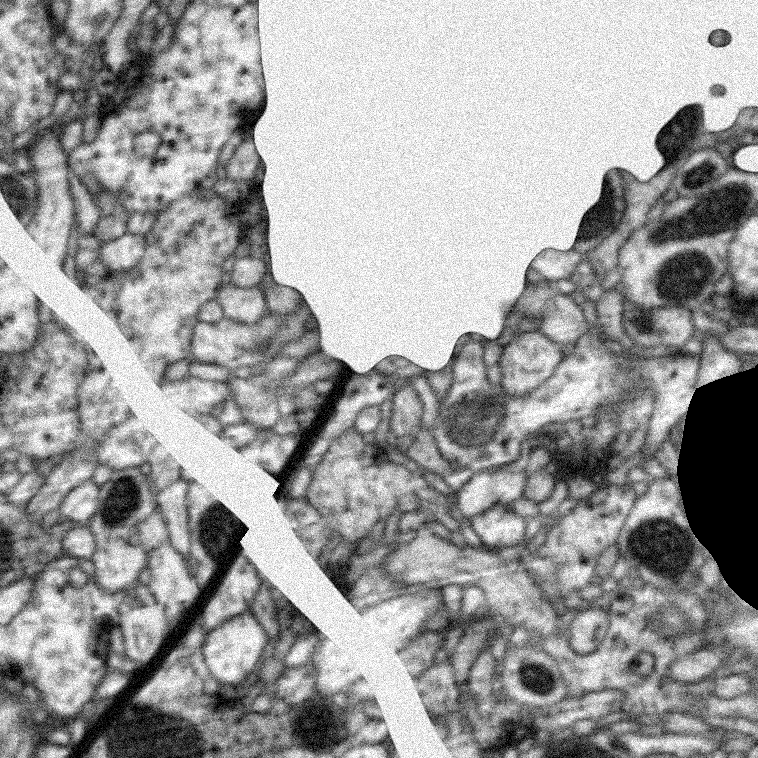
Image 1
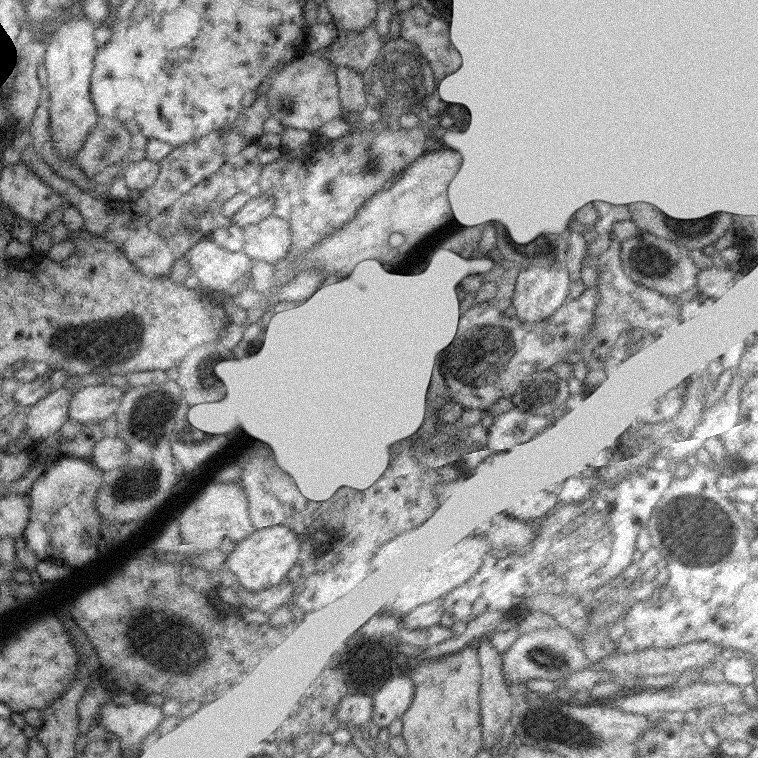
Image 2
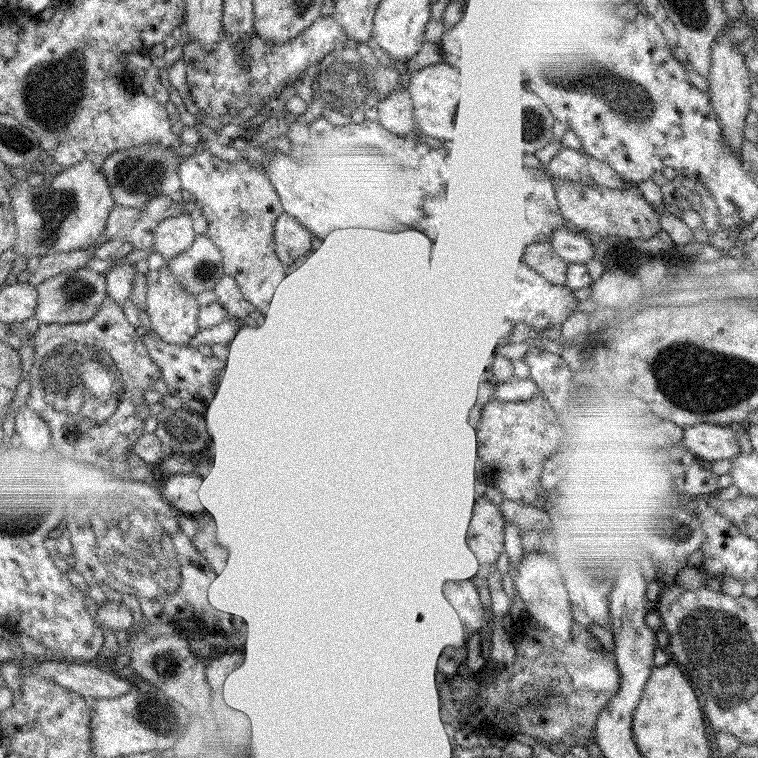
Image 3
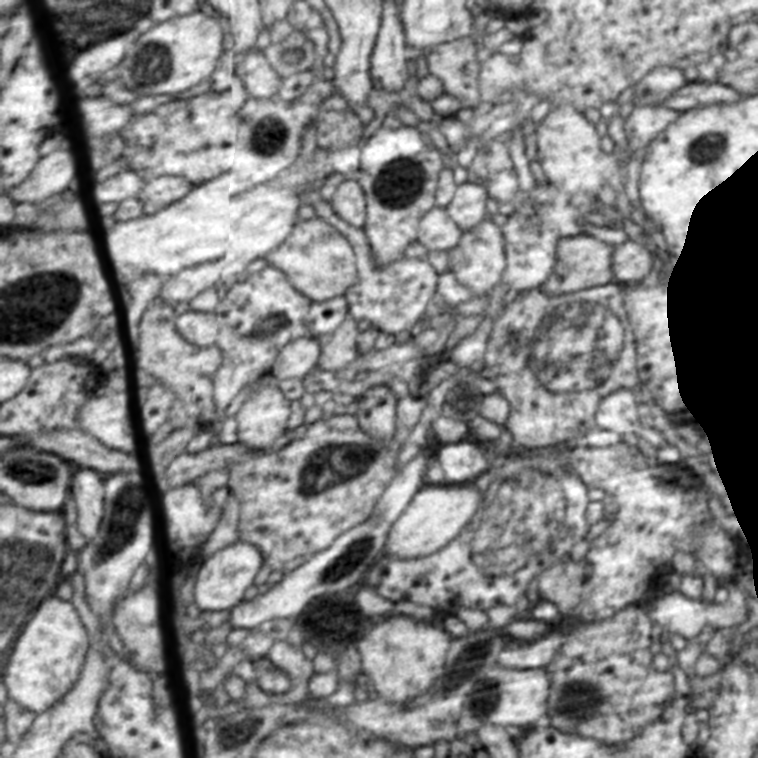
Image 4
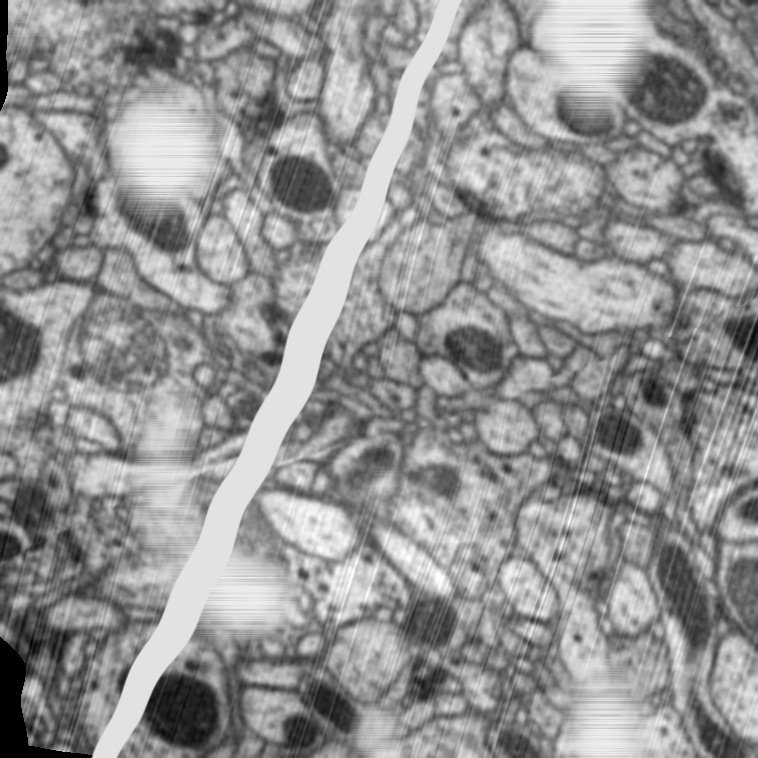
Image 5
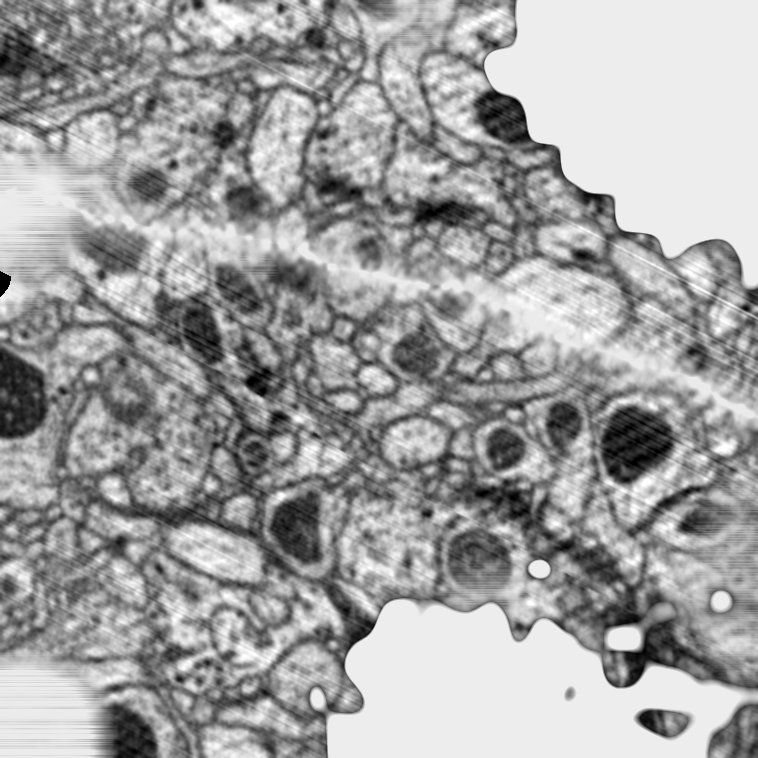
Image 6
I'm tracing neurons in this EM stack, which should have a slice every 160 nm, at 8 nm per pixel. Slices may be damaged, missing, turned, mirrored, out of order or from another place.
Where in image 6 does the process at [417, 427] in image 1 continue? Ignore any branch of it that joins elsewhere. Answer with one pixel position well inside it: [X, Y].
[336, 363]

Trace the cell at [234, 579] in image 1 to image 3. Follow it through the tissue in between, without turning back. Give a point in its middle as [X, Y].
[480, 542]

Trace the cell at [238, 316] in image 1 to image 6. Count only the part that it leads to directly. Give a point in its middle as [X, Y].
[466, 246]

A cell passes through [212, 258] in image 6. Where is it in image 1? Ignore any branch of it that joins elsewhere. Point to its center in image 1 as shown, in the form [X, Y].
[554, 262]

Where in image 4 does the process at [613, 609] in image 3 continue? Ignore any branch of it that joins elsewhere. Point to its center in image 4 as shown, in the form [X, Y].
[87, 489]

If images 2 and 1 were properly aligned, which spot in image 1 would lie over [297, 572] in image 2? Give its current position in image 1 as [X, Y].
[268, 660]

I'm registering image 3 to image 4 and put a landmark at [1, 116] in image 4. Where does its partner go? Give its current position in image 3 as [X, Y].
[742, 184]

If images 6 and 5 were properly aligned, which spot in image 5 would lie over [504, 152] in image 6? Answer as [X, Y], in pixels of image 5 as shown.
[594, 151]

